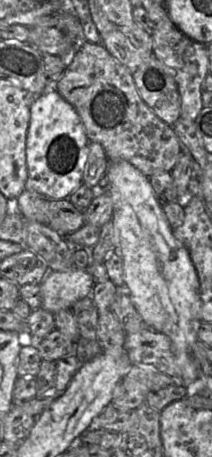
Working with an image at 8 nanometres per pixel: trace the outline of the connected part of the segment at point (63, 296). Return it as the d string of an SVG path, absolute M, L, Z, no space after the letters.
M73 267L71 270L50 271L41 283L43 309L56 313L71 309L77 301L89 296L95 286L95 279L86 269Z

